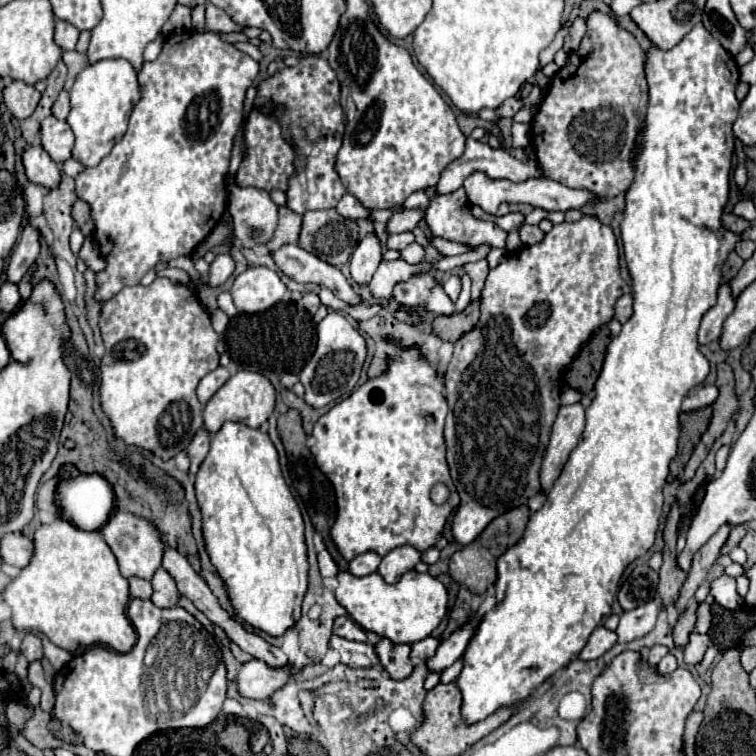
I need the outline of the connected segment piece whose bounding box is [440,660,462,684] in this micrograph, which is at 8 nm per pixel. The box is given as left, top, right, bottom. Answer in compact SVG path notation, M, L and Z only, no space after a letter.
M456 660L450 668L446 668L446 670L440 674L440 682L442 682L442 684L450 684L450 682L454 682L460 670L462 670L462 660Z

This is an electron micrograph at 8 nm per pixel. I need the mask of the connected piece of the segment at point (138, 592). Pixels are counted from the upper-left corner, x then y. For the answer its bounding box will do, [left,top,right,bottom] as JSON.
[128,578,152,598]

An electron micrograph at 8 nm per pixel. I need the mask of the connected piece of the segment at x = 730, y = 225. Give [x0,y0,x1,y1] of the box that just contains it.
[722,214,750,232]

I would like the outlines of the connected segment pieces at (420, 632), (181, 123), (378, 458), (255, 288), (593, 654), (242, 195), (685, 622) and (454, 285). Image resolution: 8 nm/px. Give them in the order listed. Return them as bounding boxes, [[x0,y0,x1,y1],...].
[[336,570,448,644],[76,32,258,302],[310,348,460,560],[232,266,286,312],[578,626,616,660],[228,186,278,248],[674,600,698,648],[444,276,462,302]]

